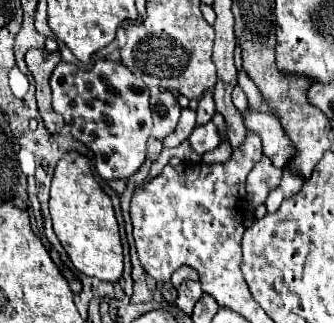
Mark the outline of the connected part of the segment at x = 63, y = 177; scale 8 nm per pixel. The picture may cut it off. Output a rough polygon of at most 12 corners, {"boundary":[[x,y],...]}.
{"boundary":[[87,156],[57,162],[49,208],[73,266],[117,282],[123,248]]}

